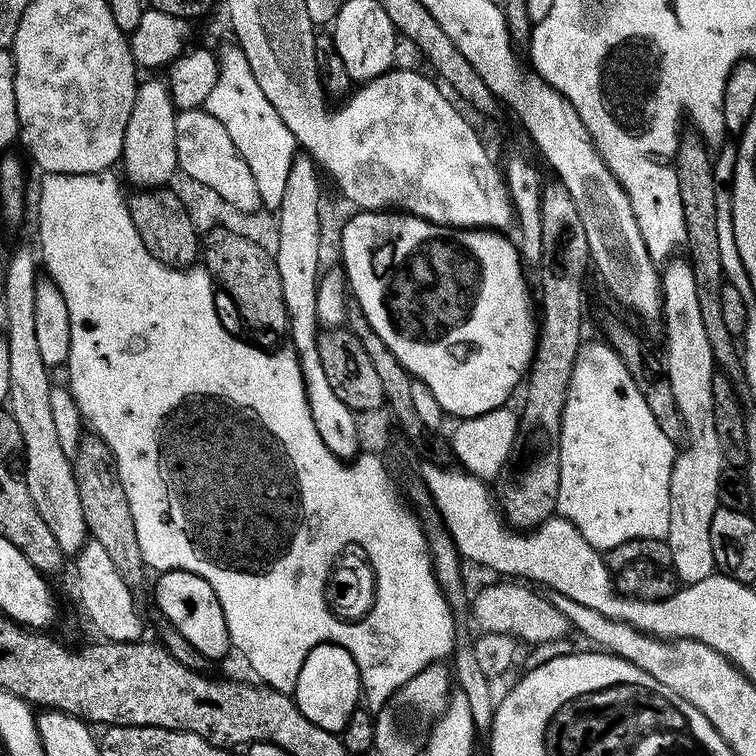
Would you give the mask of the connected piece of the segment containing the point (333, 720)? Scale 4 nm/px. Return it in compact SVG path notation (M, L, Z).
M319 644L306 654L306 662L302 662L302 670L298 674L294 699L298 710L314 722L314 726L322 726L322 730L343 733L346 722L350 722L350 714L362 700L360 671L350 654L337 644Z

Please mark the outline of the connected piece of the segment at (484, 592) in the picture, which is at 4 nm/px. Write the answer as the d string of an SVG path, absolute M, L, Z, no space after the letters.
M498 580L496 584L488 584L482 587L472 602L472 612L477 626L481 633L502 633L515 639L522 639L535 646L542 642L550 642L565 639L571 631L571 624L564 614L556 607L555 603L549 599L536 594L533 587L514 580Z

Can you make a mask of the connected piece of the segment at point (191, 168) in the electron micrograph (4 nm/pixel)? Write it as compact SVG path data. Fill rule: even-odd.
M203 107L177 111L174 126L176 145L178 146L178 168L196 178L205 186L210 186L215 193L242 211L258 211L262 208L258 194L258 182L250 174L250 166L238 154L226 126L218 122Z

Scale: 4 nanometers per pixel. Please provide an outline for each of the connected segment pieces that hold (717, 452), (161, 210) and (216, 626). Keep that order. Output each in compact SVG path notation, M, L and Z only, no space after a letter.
M672 258L663 265L660 277L660 289L664 295L662 322L666 324L665 340L668 342L668 368L666 375L670 382L670 390L674 390L674 402L678 406L678 414L682 414L684 434L688 449L677 451L676 461L670 474L670 530L667 534L670 546L670 567L681 585L697 584L702 578L713 575L716 563L714 549L710 547L710 522L717 508L721 507L720 475L726 469L726 461L722 454L722 445L718 443L718 430L714 427L714 390L712 379L718 374L716 359L710 350L710 338L706 338L706 326L702 326L702 313L698 307L698 286L694 286L694 270L687 259Z
M167 186L162 188L145 188L133 191L133 193L133 196L131 193L127 197L130 218L134 222L134 230L138 230L138 234L142 238L146 250L150 250L150 254L154 254L154 258L158 258L158 262L162 262L168 268L187 268L195 265L197 263L196 255L199 257L202 252L202 236L190 220L185 207L179 202L178 196L172 193Z
M186 570L160 572L157 577L156 604L160 607L159 615L166 617L176 627L178 634L182 634L182 638L187 638L209 662L216 662L230 652L232 639L226 626L226 614L210 582Z

